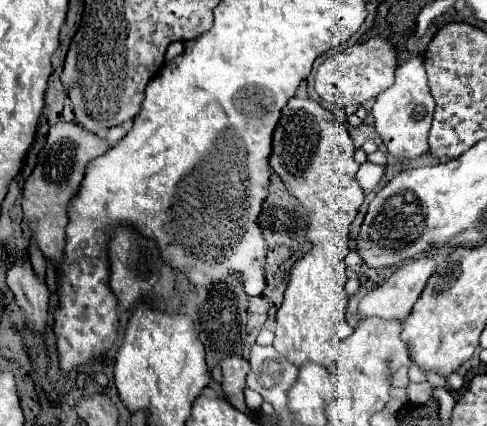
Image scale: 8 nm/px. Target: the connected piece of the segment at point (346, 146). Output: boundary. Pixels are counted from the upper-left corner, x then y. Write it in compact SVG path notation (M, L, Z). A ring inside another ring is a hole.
M289 99L273 135L271 169L283 179L289 193L309 209L307 239L315 247L291 269L283 305L277 311L273 347L297 367L303 363L335 367L339 343L353 333L345 321L347 273L343 263L349 253L349 225L363 203L363 191L355 181L359 163L355 163L353 153L355 147L347 127L329 109L311 99Z

